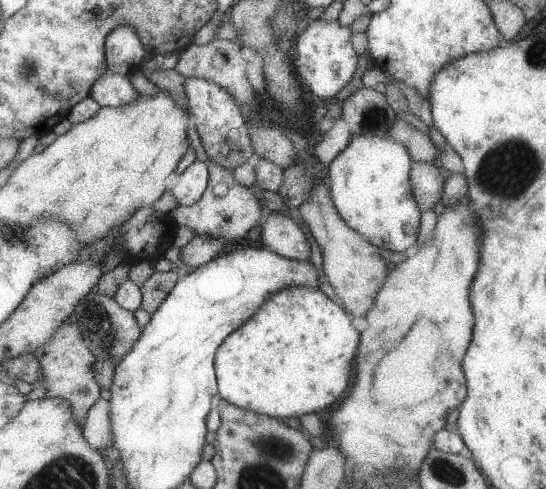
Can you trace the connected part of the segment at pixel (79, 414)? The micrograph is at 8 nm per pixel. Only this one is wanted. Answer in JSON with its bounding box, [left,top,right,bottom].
[24,320,100,430]

